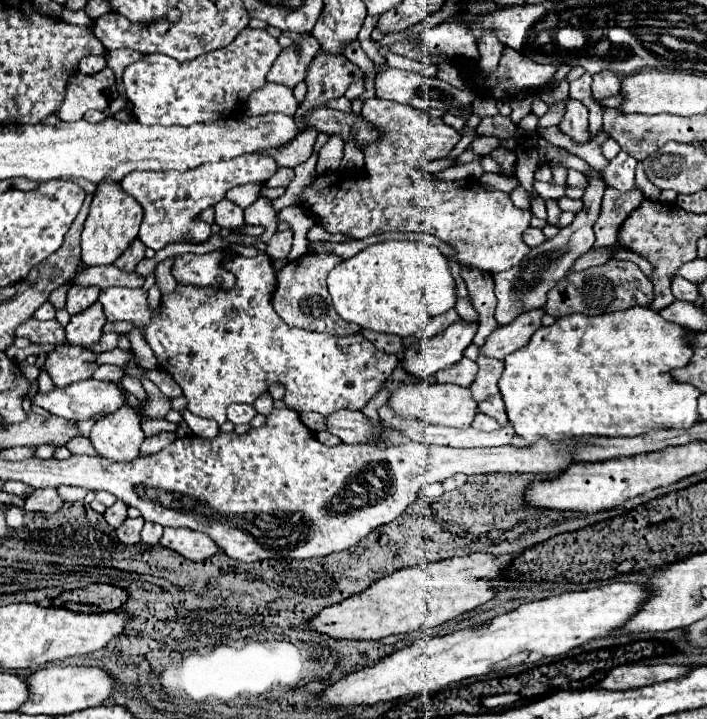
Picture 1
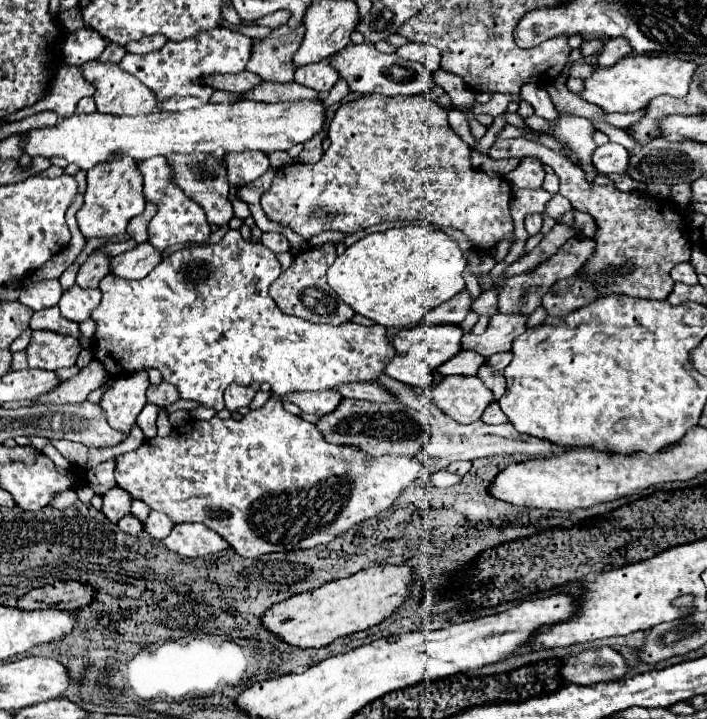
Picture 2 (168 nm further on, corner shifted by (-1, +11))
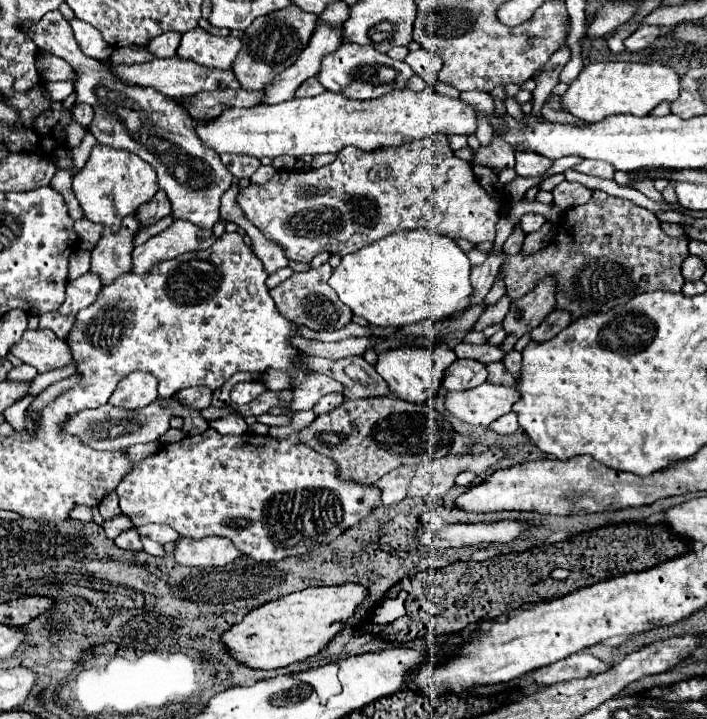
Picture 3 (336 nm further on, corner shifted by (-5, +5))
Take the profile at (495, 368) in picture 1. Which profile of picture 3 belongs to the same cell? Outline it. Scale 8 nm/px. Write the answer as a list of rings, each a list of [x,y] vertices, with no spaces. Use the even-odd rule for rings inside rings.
[[[513,350],[511,354],[507,354],[507,356],[503,358],[503,364],[507,366],[507,370],[509,370],[515,378],[519,378],[519,372],[521,372],[521,354],[519,354],[517,350]]]

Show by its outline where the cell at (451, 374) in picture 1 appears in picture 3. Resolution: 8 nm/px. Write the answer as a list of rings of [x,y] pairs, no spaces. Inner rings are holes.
[[[455,360],[443,374],[443,388],[449,392],[469,390],[487,380],[487,368],[473,360]]]

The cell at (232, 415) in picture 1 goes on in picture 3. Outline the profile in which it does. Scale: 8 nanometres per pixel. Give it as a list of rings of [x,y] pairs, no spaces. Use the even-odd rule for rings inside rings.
[[[241,382],[235,384],[231,390],[231,402],[235,404],[247,404],[251,400],[255,400],[257,396],[261,396],[265,392],[265,384],[263,382]]]

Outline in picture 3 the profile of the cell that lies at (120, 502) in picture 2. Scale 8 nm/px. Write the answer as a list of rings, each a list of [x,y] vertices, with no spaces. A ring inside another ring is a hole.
[[[123,514],[117,516],[117,518],[105,520],[105,524],[103,524],[103,530],[105,530],[105,534],[107,534],[109,540],[115,540],[121,532],[125,532],[129,528],[131,528],[131,520],[129,518],[123,518]]]

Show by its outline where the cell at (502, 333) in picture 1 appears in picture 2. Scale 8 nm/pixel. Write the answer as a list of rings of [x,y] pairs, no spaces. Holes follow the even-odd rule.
[[[495,314],[491,316],[491,322],[487,330],[481,336],[465,334],[461,340],[461,346],[465,350],[475,350],[481,356],[491,356],[503,350],[511,350],[511,342],[527,328],[527,318],[523,314]]]

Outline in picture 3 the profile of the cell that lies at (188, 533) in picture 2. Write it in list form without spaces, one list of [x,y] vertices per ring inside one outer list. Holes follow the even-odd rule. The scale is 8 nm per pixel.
[[[207,536],[201,540],[181,538],[175,546],[175,560],[183,566],[225,566],[239,556],[241,552],[233,546],[233,542],[221,536]]]

